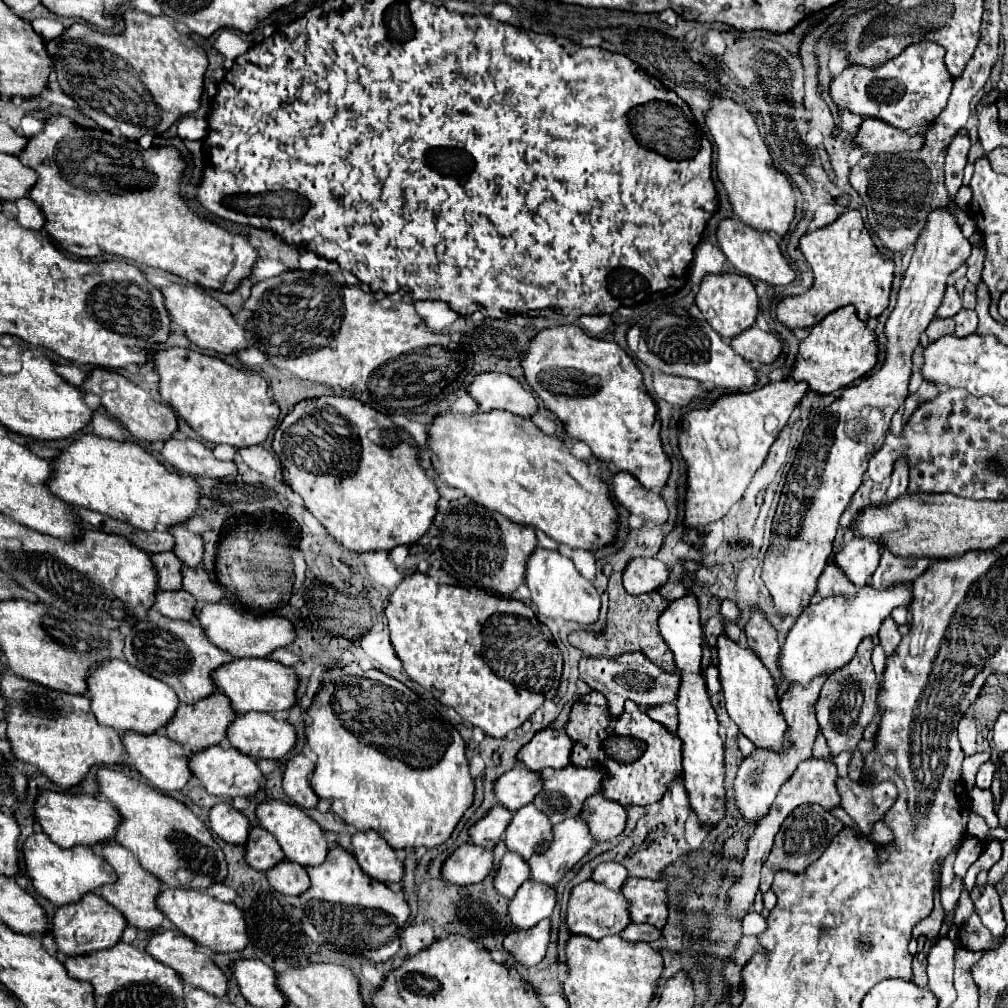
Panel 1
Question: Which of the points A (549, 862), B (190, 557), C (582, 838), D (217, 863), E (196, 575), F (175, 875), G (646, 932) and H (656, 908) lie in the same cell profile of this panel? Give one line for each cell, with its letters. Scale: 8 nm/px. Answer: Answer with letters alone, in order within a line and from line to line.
A C
B
D F
E
G
H

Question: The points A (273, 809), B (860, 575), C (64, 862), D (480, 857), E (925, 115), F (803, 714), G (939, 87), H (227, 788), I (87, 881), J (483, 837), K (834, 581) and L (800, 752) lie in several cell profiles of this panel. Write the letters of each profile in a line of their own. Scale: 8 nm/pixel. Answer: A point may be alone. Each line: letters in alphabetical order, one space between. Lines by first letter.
A
B
C I
D
E G
F L
H
J
K

